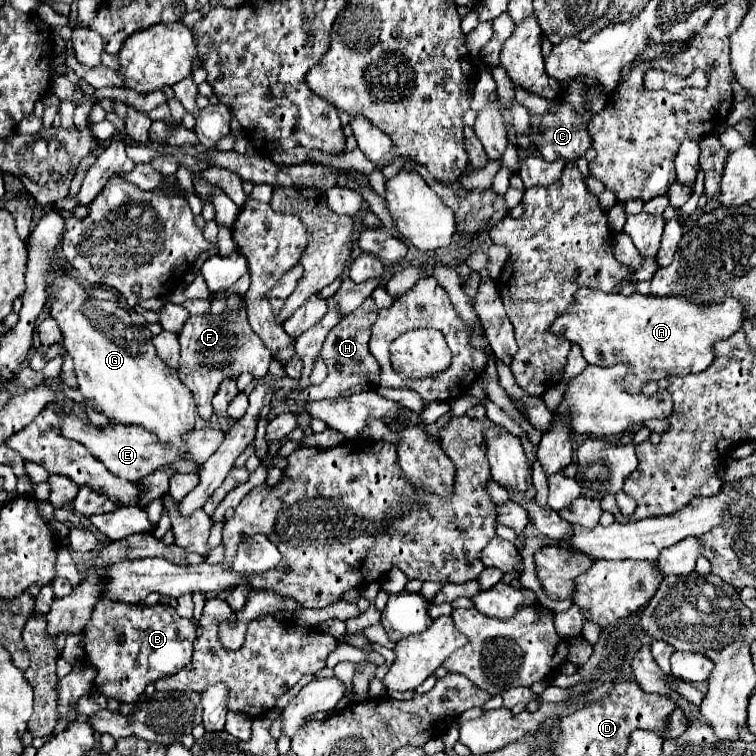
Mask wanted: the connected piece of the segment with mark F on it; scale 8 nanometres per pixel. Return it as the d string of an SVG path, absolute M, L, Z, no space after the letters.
M208 312L202 316L190 316L178 334L182 346L178 376L194 394L194 400L198 404L198 414L204 420L212 418L214 414L212 398L224 380L234 380L244 372L252 374L252 378L256 380L268 374L272 356L266 344L260 340L260 336L244 334L246 326L248 322L244 312L236 312L236 316L228 316L226 312L222 314Z

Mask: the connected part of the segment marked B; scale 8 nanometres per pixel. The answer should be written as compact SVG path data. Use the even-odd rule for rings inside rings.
M100 600L84 628L84 634L86 656L98 670L94 682L96 690L106 698L136 702L146 684L172 676L190 664L194 640L198 636L198 622L194 618L182 618L176 608L164 604L140 606Z

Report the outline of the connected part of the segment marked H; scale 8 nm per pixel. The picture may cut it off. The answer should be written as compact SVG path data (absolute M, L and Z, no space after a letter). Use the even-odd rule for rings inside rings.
M366 298L360 304L360 308L356 308L356 312L348 314L348 318L344 316L328 332L328 336L324 340L324 346L322 346L322 352L320 352L322 358L326 360L326 366L328 366L326 380L318 386L308 386L300 392L292 390L288 394L288 398L312 402L312 400L324 400L324 398L340 398L340 396L348 396L348 394L362 392L362 390L376 390L378 384L380 384L380 366L368 349L370 328L376 322L376 316L378 316L378 308L376 308L372 298Z

